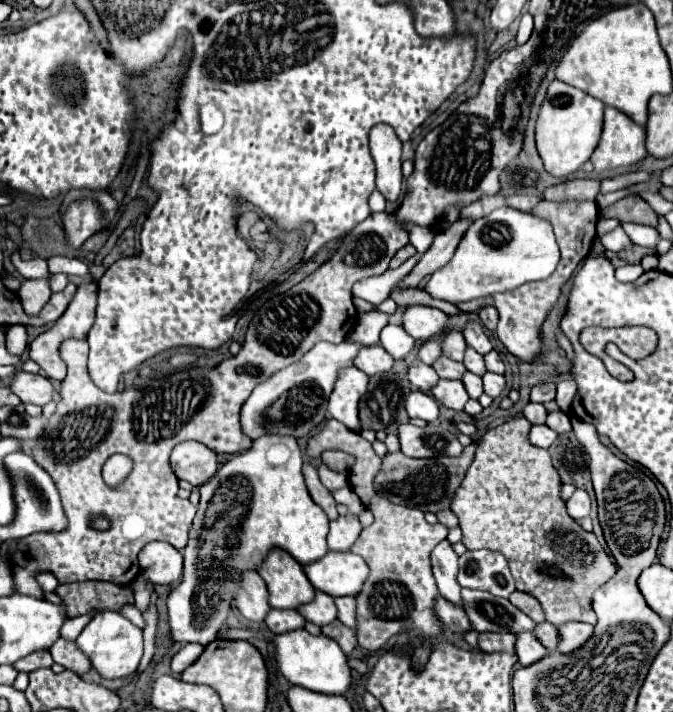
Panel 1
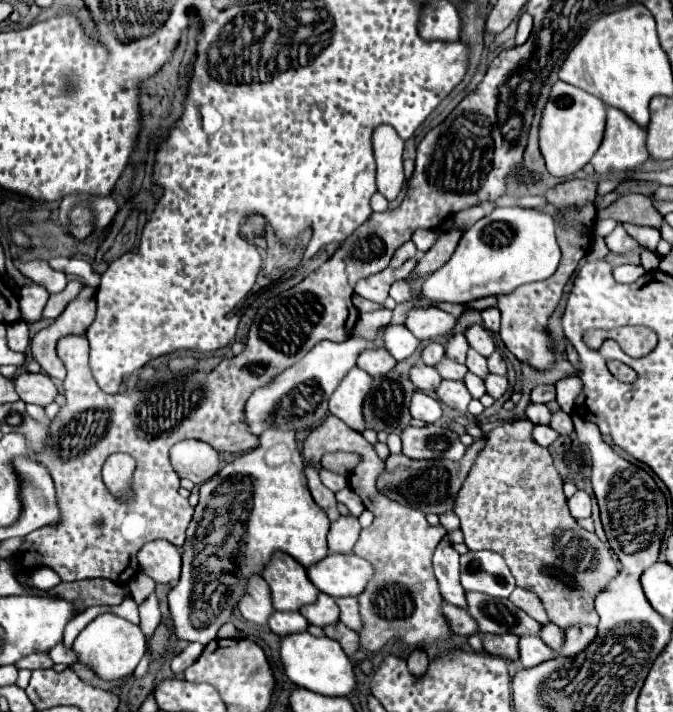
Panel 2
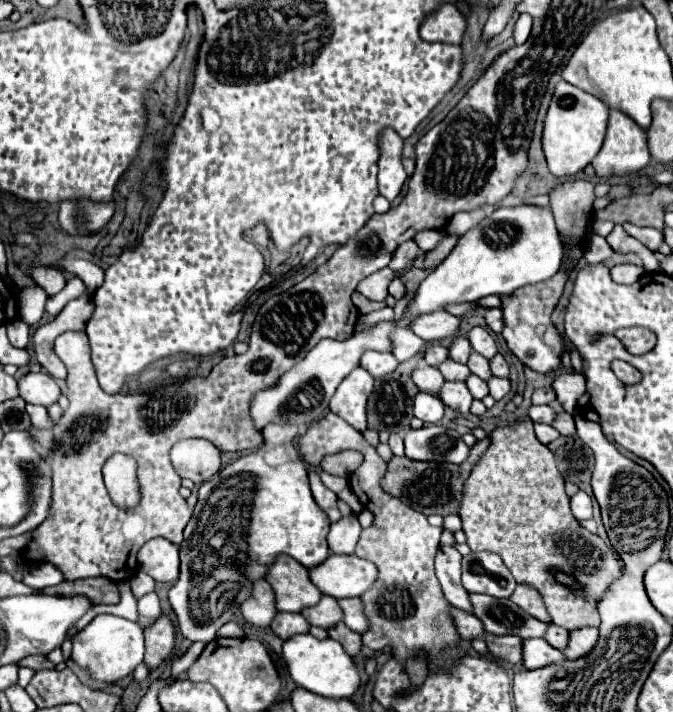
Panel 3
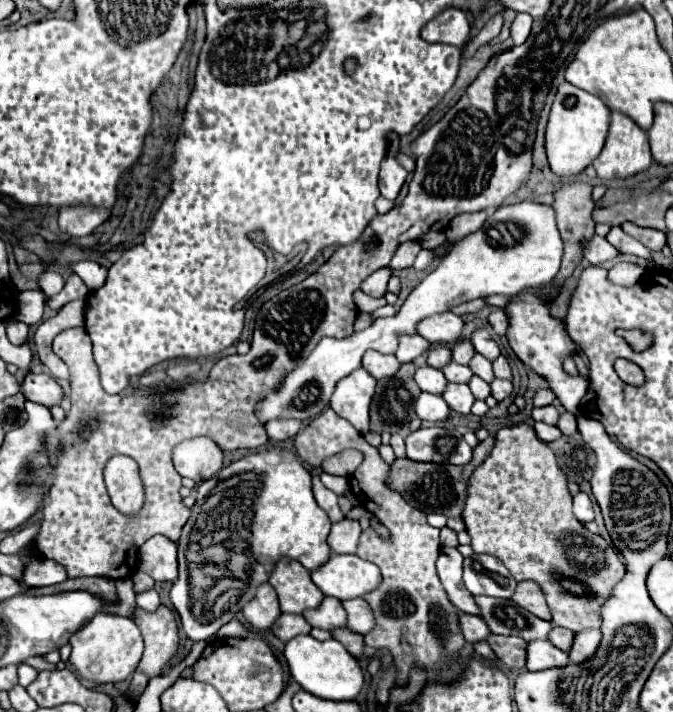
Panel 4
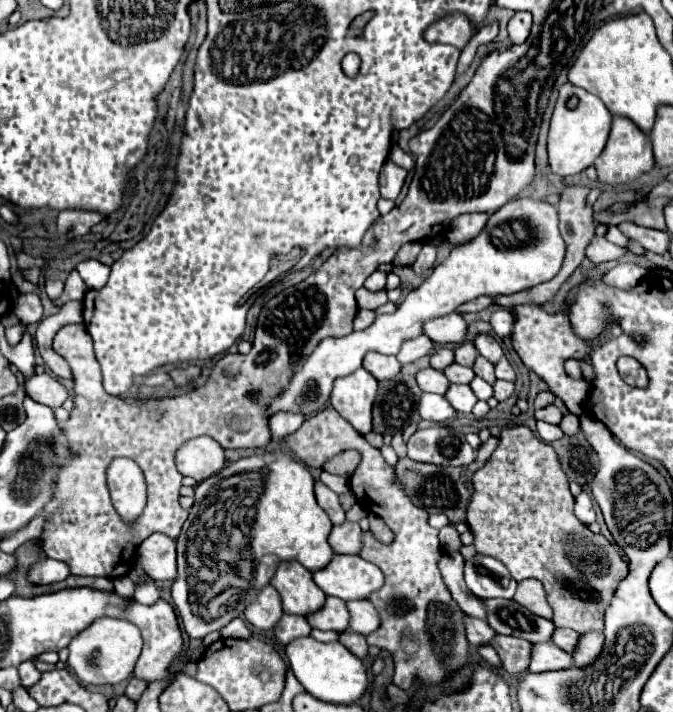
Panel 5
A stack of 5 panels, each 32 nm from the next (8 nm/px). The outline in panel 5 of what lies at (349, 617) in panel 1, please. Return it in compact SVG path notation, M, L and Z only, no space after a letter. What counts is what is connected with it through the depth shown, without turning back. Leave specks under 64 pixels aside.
M350 600L346 602L350 612L350 630L358 634L370 634L380 626L380 618L376 616L376 608L368 600Z

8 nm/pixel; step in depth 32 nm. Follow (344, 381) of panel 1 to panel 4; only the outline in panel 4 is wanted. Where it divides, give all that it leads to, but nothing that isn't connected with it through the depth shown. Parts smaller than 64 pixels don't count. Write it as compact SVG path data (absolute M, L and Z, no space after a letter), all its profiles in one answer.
M356 368L350 376L340 380L336 386L332 398L330 398L330 408L348 420L358 432L368 432L370 420L368 420L368 408L370 400L376 390L376 380L364 370Z

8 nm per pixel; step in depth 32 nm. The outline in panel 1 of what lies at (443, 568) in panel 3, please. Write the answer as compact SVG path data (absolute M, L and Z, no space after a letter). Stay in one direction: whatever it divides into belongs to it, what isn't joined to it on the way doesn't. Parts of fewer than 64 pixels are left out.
M442 540L430 554L432 572L436 578L438 592L452 604L460 604L460 586L456 584L458 554L452 550L448 540Z

